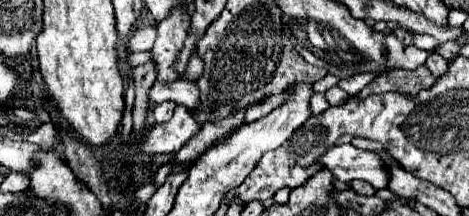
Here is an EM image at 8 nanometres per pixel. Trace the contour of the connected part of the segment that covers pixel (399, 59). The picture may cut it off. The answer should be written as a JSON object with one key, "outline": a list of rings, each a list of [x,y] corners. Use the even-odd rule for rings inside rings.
{"outline":[[[393,33],[387,35],[385,44],[388,49],[387,63],[384,67],[386,71],[391,69],[414,70],[423,65],[428,55],[431,54],[413,45],[399,48],[399,40]]]}

